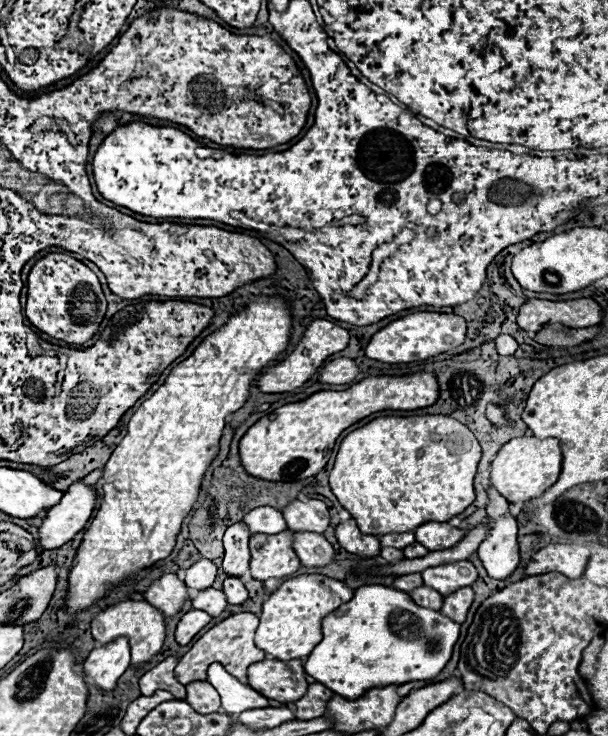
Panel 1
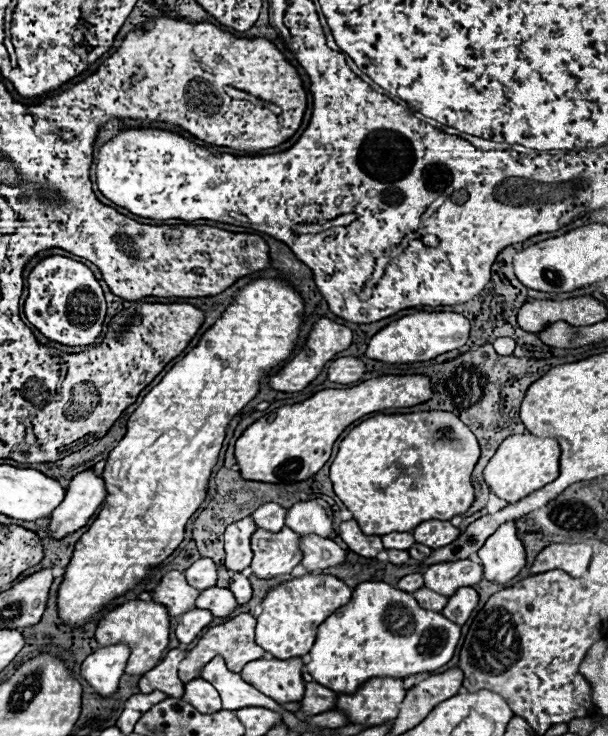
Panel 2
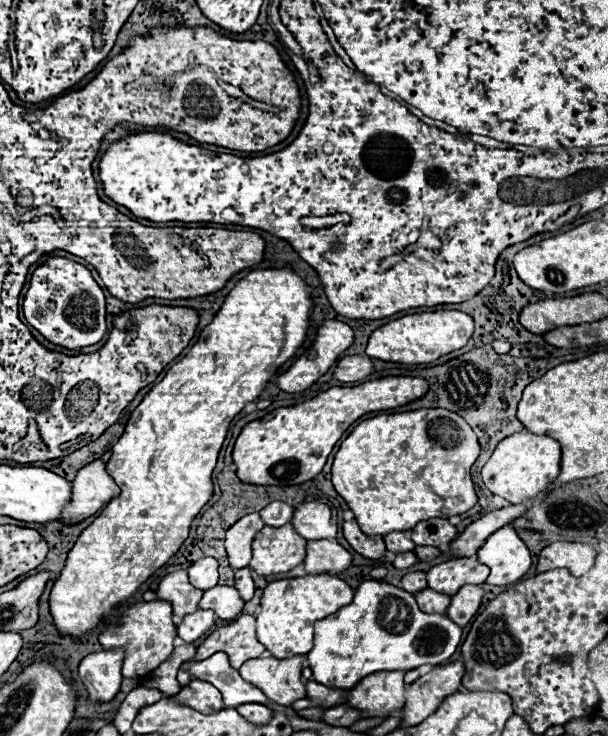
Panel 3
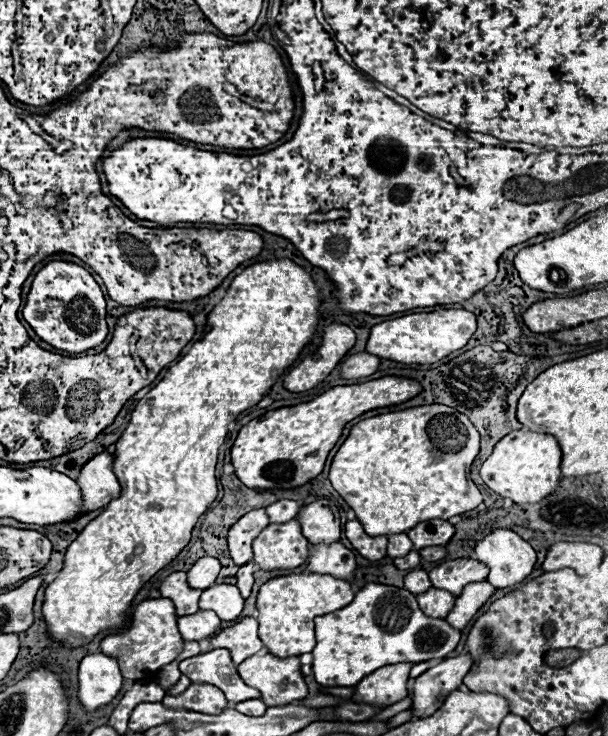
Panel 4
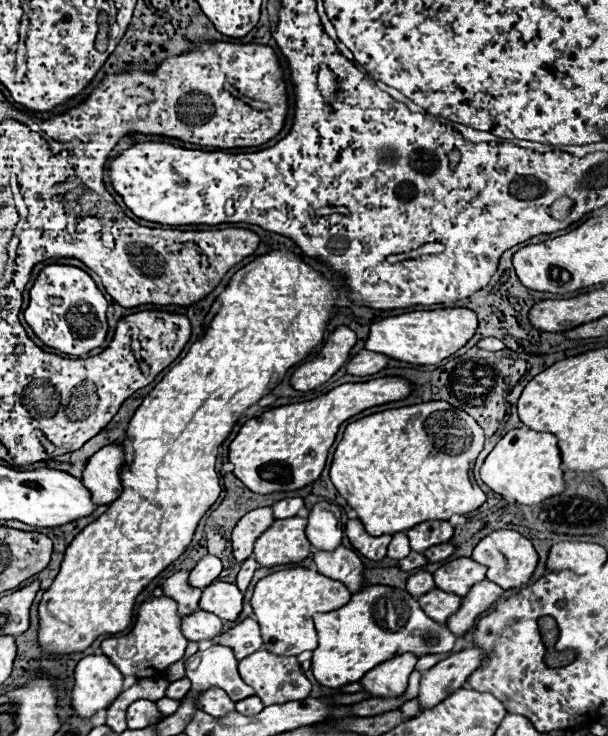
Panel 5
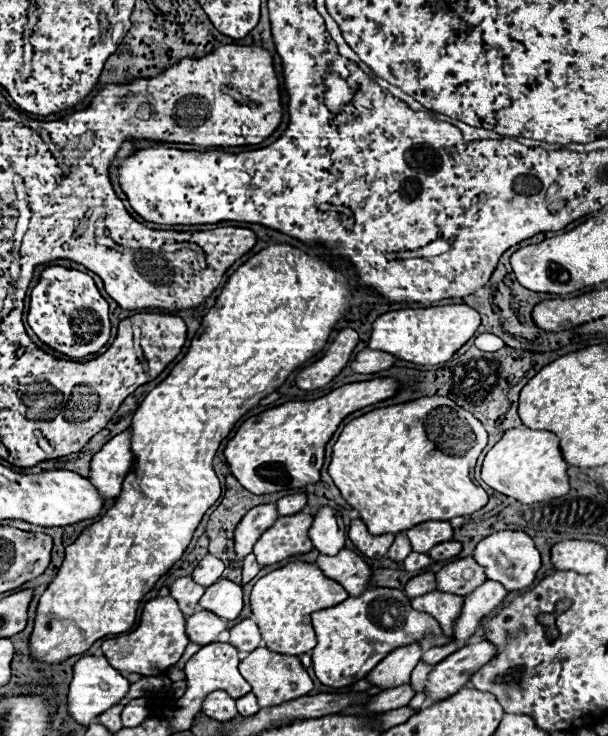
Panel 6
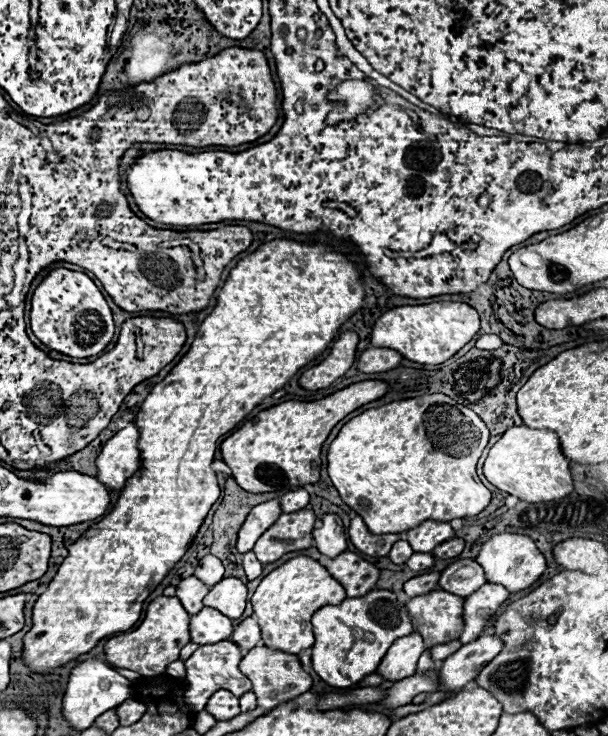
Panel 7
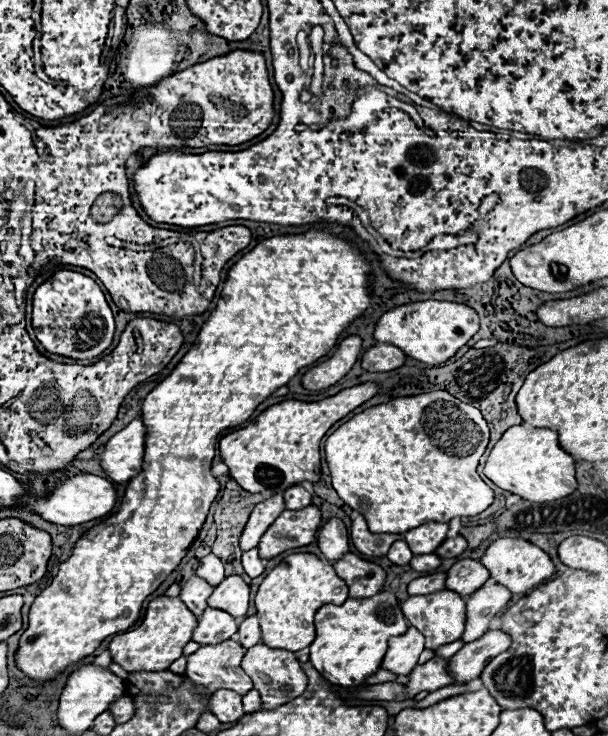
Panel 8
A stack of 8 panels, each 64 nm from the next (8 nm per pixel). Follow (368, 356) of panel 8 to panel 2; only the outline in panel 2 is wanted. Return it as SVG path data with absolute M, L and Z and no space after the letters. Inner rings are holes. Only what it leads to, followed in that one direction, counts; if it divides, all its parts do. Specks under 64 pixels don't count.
M354 356L338 358L328 368L328 380L330 382L338 382L338 384L356 382L364 374L366 374L366 364L360 358L354 358Z

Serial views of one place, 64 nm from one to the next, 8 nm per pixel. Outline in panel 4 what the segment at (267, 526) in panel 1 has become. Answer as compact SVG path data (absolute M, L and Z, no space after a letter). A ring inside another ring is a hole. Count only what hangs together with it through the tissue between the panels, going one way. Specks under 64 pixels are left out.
M278 500L278 502L270 504L266 510L268 510L270 522L288 522L288 520L296 518L300 504L296 500Z

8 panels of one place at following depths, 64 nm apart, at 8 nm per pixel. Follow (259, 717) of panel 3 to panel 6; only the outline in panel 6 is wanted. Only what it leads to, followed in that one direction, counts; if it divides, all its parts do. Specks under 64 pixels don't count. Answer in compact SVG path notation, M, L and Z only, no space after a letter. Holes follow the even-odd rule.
M246 694L244 698L238 698L236 704L238 704L238 712L242 716L250 716L250 714L258 712L258 704L256 704L256 696L254 694Z

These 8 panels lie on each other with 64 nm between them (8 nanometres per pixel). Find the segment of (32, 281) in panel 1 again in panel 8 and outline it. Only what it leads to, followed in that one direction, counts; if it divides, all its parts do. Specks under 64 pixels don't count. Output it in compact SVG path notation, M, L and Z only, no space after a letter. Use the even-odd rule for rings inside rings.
M60 270L38 286L32 302L32 326L48 352L74 360L96 358L114 338L114 316L104 292L92 278L70 270Z

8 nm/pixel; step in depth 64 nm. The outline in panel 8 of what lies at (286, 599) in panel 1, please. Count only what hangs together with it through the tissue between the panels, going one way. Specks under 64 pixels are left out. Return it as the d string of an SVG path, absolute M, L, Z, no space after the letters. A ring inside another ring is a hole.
M290 554L286 556L260 584L254 604L260 614L262 640L270 648L282 648L298 652L308 648L314 640L314 614L324 604L342 604L348 600L348 586L334 572L332 564L326 564L314 554Z

